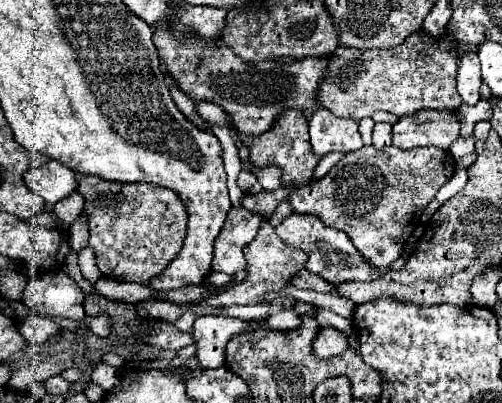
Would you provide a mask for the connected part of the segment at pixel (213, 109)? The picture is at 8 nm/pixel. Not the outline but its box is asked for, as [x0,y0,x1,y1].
[195,102,237,134]

